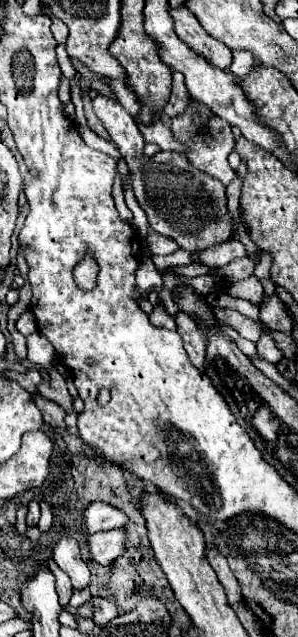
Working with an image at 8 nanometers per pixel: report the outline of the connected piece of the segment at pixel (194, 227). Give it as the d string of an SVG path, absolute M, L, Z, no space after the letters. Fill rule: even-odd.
M96 96L92 104L96 116L102 120L112 142L130 168L134 196L146 212L148 224L154 232L168 236L182 250L188 252L202 252L214 244L222 244L232 238L234 218L226 208L226 188L224 184L220 184L220 180L194 168L190 160L180 152L166 152L166 160L158 160L152 164L152 158L144 156L142 152L144 138L134 118L122 108L122 104L108 100L106 96Z

